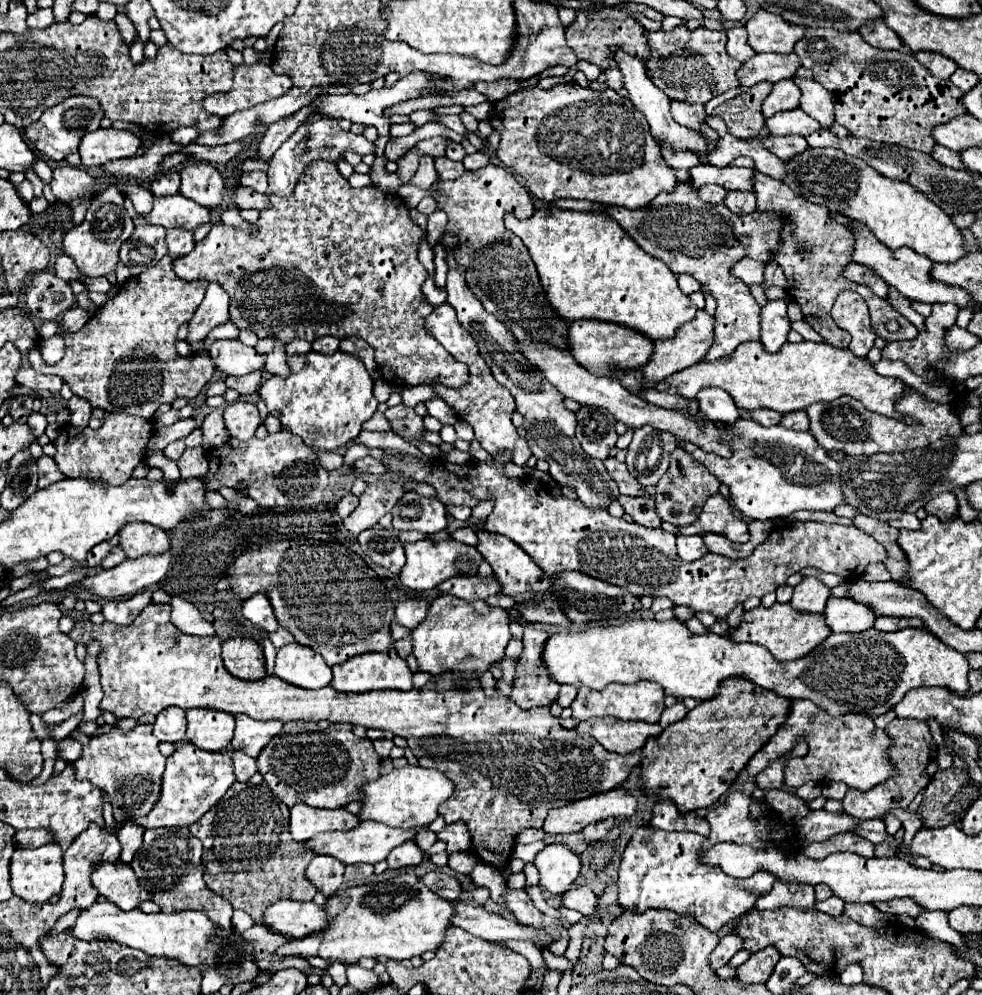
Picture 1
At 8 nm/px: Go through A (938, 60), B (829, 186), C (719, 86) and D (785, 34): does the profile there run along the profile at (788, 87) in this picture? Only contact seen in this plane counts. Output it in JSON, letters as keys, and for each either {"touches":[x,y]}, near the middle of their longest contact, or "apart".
{"A":"apart","B":"apart","C":"apart","D":"apart"}

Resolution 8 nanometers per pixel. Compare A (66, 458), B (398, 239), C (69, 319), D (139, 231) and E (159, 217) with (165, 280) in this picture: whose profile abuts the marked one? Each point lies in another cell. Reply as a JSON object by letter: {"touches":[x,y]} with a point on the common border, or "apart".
{"A":{"touches":[138,416]},"B":{"touches":[184,278]},"C":{"touches":[81,327]},"D":{"touches":[151,267]},"E":"apart"}

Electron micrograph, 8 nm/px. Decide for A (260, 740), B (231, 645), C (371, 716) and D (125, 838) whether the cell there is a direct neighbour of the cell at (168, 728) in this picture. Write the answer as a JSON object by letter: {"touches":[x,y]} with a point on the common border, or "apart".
{"A":"apart","B":"apart","C":{"touches":[170,706]},"D":"apart"}

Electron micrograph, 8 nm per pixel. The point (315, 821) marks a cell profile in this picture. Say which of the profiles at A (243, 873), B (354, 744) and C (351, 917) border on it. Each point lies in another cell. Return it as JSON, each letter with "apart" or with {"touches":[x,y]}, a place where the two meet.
{"A":{"touches":[290,832]},"B":{"touches":[316,806]},"C":"apart"}

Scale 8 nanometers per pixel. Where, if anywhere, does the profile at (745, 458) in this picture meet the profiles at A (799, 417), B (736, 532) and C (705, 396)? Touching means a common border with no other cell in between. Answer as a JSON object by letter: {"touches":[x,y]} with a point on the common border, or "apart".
{"A":{"touches":[792,429]},"B":{"touches":[737,512]},"C":{"touches":[736,419]}}

